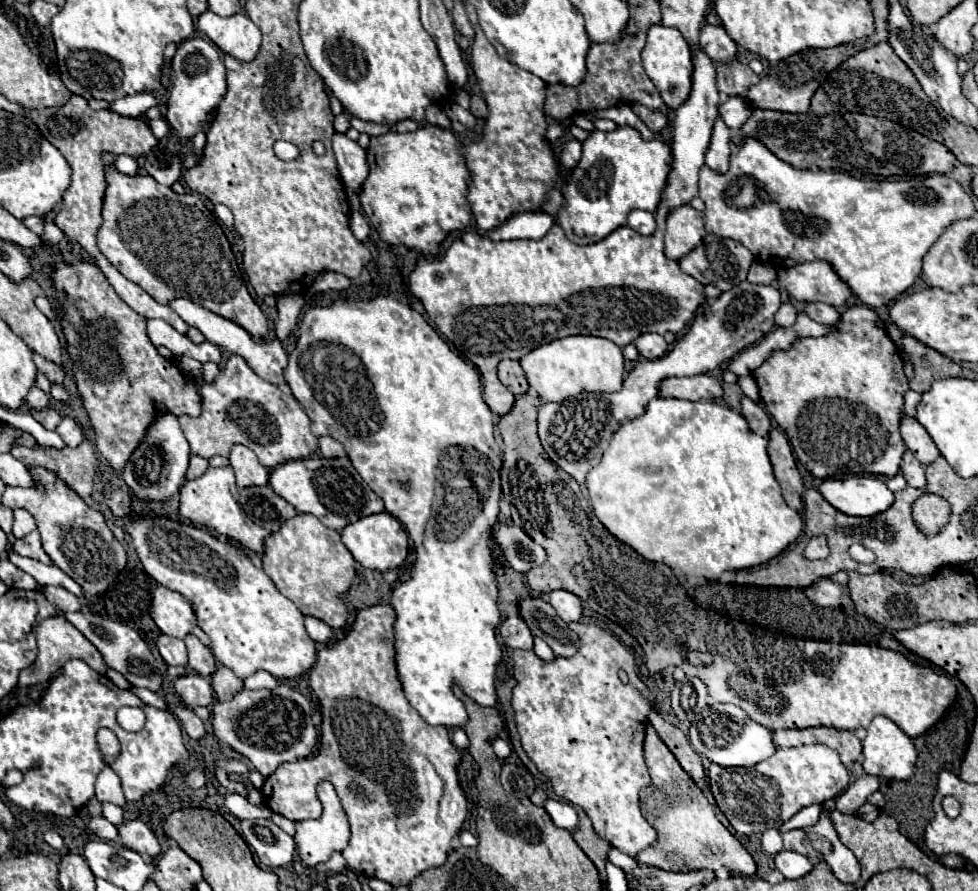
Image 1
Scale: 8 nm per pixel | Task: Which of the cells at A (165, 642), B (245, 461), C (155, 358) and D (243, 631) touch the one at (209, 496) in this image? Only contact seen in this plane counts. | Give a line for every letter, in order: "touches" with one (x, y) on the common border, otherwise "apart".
A: apart
B: touches (235, 476)
C: apart
D: touches (194, 524)

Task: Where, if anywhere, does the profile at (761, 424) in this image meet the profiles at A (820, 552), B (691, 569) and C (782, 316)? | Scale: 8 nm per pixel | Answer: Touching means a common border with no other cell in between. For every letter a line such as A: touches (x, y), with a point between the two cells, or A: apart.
A: apart
B: touches (750, 427)
C: apart

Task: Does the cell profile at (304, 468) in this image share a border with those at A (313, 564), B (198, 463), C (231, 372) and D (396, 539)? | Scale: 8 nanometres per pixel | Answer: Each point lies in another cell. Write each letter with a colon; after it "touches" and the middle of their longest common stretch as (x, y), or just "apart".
A: touches (320, 521)
B: apart
C: touches (293, 459)
D: touches (360, 518)

